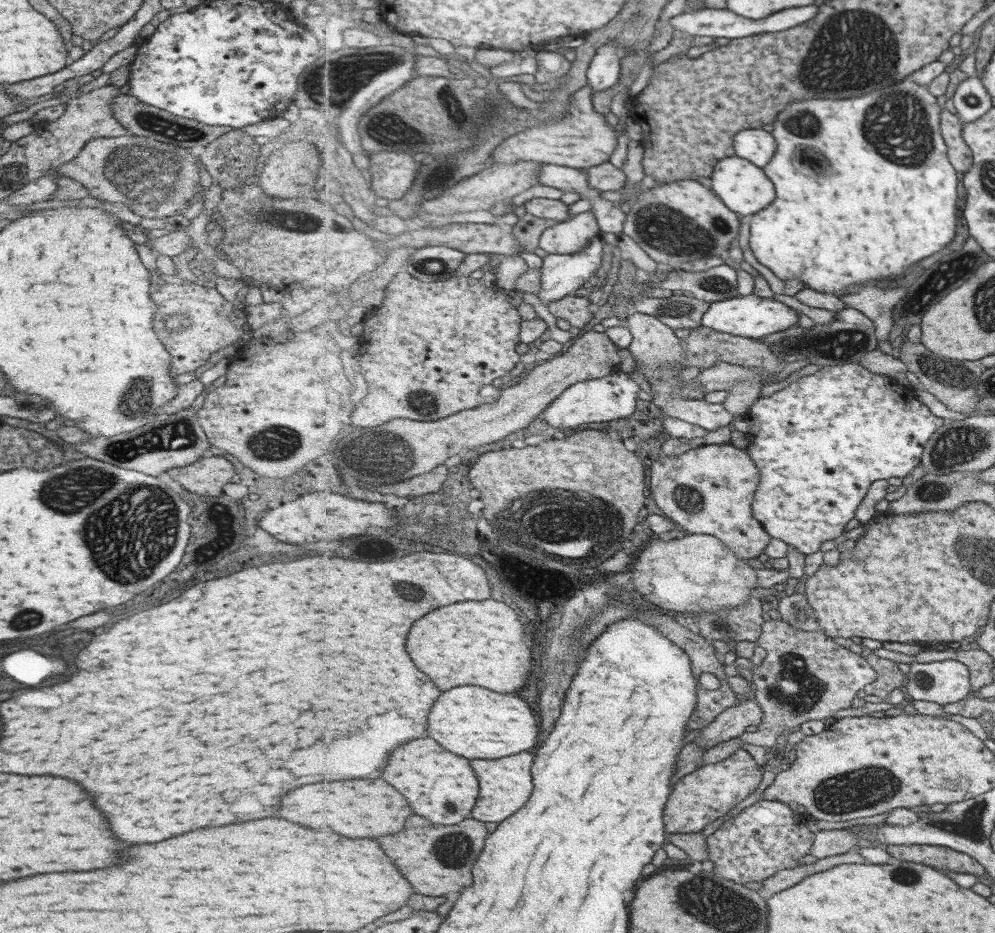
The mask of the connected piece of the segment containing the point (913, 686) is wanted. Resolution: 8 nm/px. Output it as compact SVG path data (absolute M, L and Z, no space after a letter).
M958 660L934 661L931 663L911 663L907 683L903 692L909 694L911 700L933 702L939 705L951 704L969 698L971 693L971 671L970 668Z

